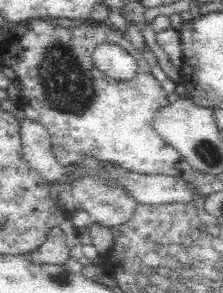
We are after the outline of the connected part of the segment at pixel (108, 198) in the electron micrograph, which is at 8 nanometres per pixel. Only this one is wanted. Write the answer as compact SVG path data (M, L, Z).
M84 178L71 191L74 203L86 211L92 224L116 227L132 217L137 204L124 191L102 184L100 180Z

